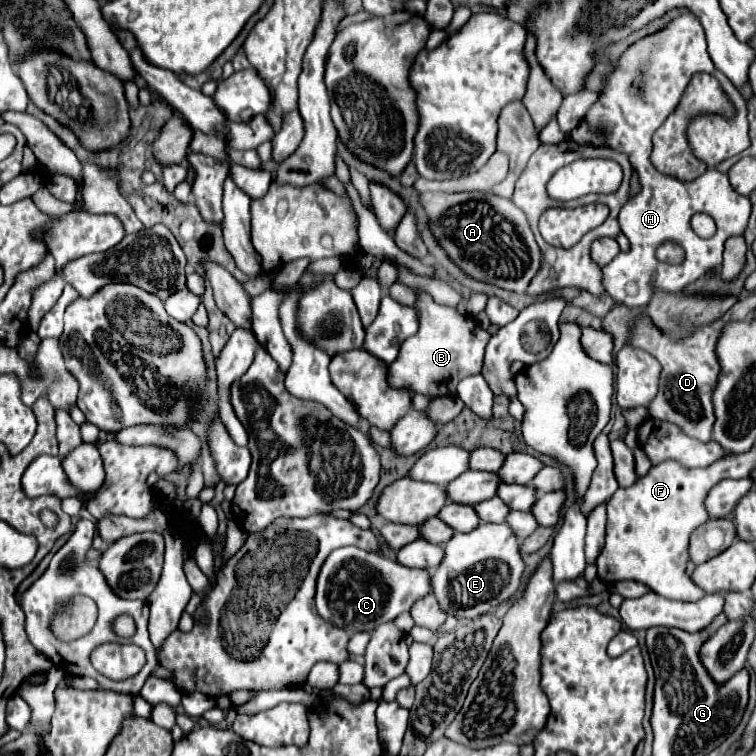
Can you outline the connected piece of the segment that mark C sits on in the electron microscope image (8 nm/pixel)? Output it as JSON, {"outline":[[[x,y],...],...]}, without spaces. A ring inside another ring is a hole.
{"outline":[[[340,547],[328,555],[320,569],[316,609],[324,619],[348,633],[370,633],[378,625],[390,623],[400,613],[410,611],[416,599],[426,595],[430,595],[430,573],[426,569],[410,569],[360,547]]]}

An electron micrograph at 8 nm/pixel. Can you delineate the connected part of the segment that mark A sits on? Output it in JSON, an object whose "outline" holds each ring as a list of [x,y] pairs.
{"outline":[[[492,191],[472,193],[422,193],[422,205],[430,215],[430,225],[458,267],[470,277],[498,285],[508,291],[526,291],[530,279],[542,265],[540,247],[528,225],[526,213],[512,199],[502,199]]]}

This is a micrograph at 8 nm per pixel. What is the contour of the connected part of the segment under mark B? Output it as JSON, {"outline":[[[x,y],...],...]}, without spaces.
{"outline":[[[414,289],[418,295],[416,311],[418,311],[418,331],[416,335],[408,337],[402,347],[400,355],[388,367],[388,381],[392,387],[408,387],[412,393],[426,393],[432,397],[452,395],[456,393],[456,385],[460,379],[480,373],[484,349],[490,339],[490,333],[476,335],[478,323],[470,315],[462,315],[456,307],[438,305],[430,293],[424,289]]]}

